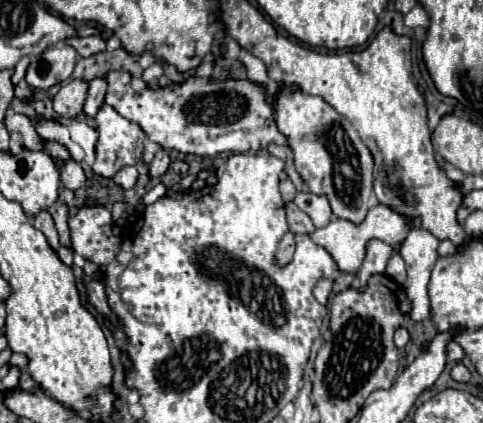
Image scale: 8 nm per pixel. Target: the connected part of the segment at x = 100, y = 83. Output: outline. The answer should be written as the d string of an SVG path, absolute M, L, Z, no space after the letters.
M93 79L93 81L89 83L89 91L87 91L85 107L83 107L83 113L85 113L87 117L95 117L95 115L97 115L99 107L103 105L105 91L107 91L105 79Z

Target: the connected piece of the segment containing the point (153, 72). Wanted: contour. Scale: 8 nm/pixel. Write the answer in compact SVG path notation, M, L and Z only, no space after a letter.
M153 63L151 67L147 67L147 69L143 71L143 81L145 81L149 87L155 87L161 77L163 77L163 67L161 67L161 63Z

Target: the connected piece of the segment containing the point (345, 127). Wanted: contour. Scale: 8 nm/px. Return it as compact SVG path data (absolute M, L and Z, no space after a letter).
M243 49L239 59L247 69L247 77L265 81L269 93L275 97L277 129L287 137L287 145L295 155L295 169L309 185L309 191L315 195L325 195L337 219L347 219L355 225L365 221L369 211L369 197L373 191L373 157L359 139L353 125L321 97L285 89L283 83L269 79L263 69L265 63L253 57L249 51Z

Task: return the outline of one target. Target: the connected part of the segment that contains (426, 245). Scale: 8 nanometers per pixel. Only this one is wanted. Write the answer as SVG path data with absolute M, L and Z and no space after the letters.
M411 229L399 251L399 255L405 259L407 265L407 281L403 287L411 301L409 319L415 323L421 323L431 317L431 301L427 295L427 285L433 265L437 263L439 257L437 247L439 239L433 237L429 231Z

